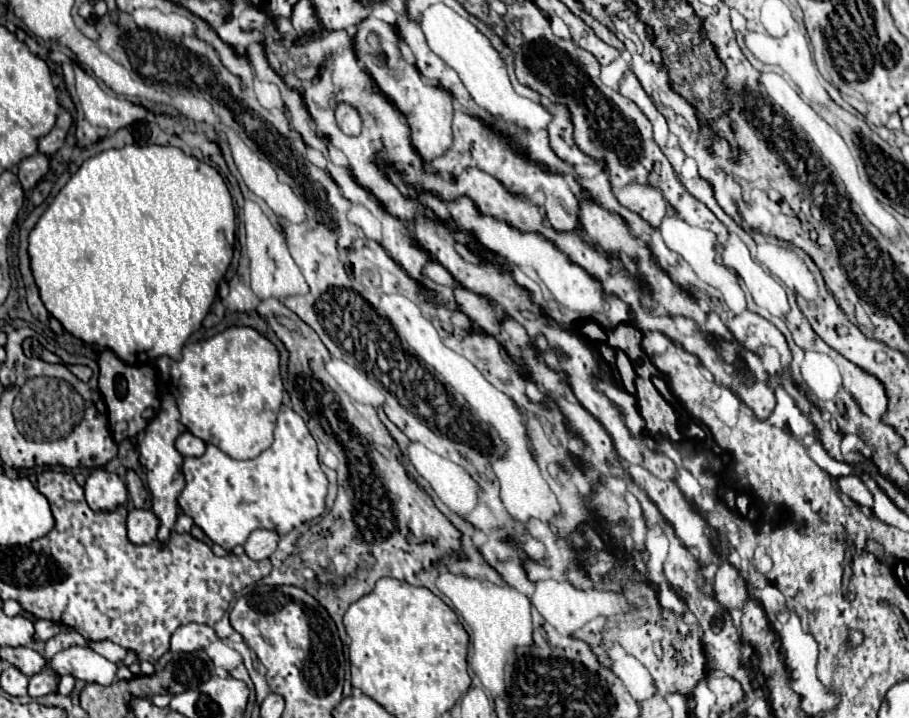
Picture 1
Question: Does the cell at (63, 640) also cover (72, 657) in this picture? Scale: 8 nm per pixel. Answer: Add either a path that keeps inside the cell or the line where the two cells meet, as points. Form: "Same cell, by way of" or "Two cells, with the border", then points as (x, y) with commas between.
Two cells, with the border (48, 661), (51, 661), (59, 652), (61, 652), (61, 650), (66, 650), (67, 648), (71, 648), (71, 646), (87, 646)

